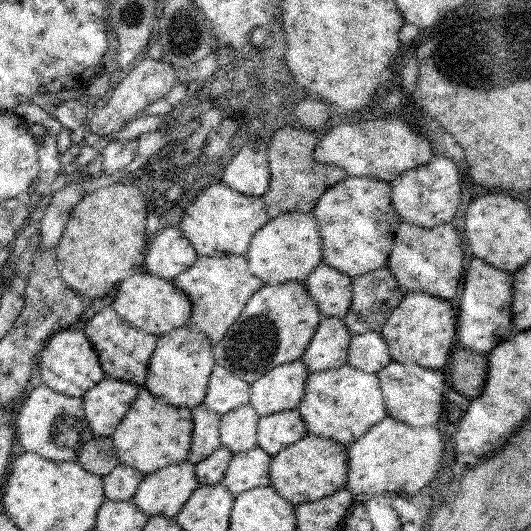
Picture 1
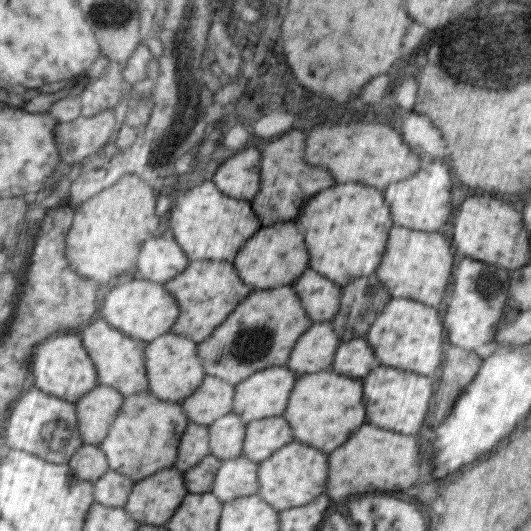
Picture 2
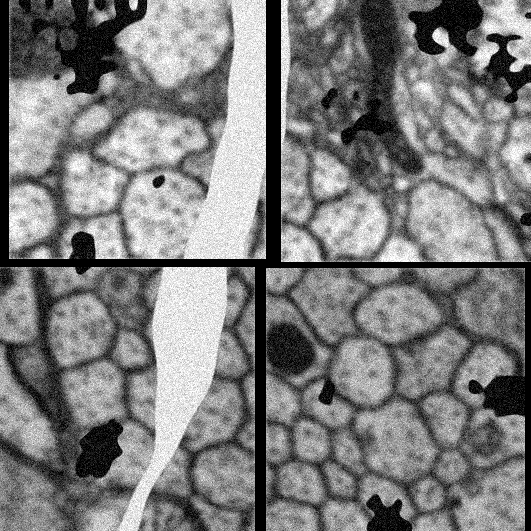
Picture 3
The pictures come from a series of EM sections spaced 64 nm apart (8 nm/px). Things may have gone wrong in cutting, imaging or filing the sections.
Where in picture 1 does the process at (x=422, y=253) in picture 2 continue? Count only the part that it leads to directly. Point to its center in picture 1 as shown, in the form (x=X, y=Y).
(x=430, y=261)

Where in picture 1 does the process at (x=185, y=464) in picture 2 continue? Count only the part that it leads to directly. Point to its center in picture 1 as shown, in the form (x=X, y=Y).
(x=207, y=439)

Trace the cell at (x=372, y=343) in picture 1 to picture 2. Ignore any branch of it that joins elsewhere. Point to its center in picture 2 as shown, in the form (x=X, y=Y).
(x=355, y=359)

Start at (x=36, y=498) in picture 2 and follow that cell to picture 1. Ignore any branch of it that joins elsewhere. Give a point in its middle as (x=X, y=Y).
(x=52, y=501)

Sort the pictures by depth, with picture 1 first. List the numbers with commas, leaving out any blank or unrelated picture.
1, 3, 2

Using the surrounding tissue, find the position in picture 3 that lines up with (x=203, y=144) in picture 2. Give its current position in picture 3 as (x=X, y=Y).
(x=364, y=146)

